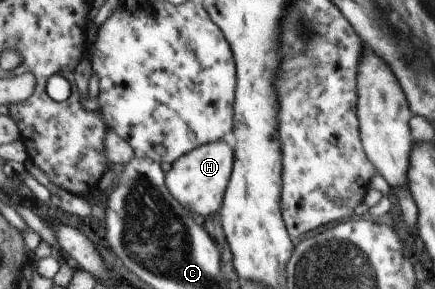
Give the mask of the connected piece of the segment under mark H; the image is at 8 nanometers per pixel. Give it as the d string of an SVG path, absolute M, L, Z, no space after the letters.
M222 139L181 155L166 173L166 187L170 195L194 215L214 213L220 205L220 199L224 199L224 191L227 190L233 171L233 158L234 151Z

